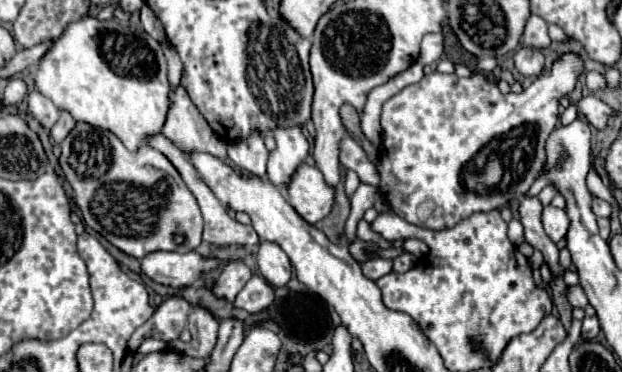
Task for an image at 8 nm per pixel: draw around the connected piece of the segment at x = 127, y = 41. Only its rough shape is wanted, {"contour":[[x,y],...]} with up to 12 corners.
{"contour":[[66,26],[36,88],[130,152],[162,132],[168,62],[140,28]]}

